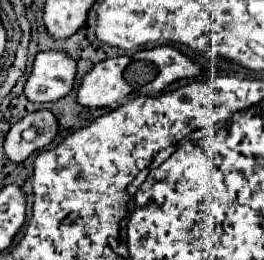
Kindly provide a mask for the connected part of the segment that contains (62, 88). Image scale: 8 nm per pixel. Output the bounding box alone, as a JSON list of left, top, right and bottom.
[24,50,76,102]

